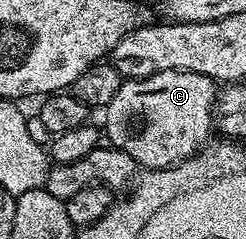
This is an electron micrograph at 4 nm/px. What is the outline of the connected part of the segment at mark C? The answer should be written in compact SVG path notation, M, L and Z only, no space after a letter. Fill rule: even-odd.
M166 71L158 72L152 76L144 76L143 79L129 79L127 78L120 85L119 91L116 93L116 97L112 97L112 101L104 109L104 115L106 115L106 131L104 127L104 135L108 138L109 146L119 147L124 153L128 153L128 157L132 157L135 164L142 169L161 169L163 167L175 167L176 164L182 163L185 159L191 159L199 151L203 150L207 146L205 144L210 139L210 131L215 130L214 126L214 97L216 94L216 83L213 79L210 79L206 75L201 75L196 72L188 71Z

